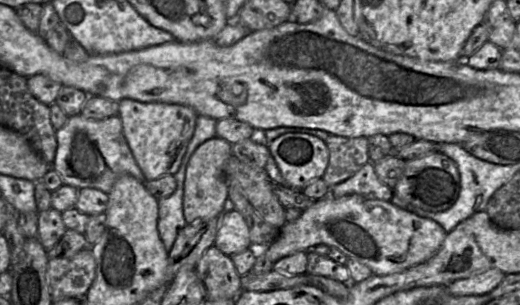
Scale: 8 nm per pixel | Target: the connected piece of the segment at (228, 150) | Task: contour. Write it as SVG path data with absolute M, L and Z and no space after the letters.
M215 137L201 144L191 156L183 195L183 213L188 225L220 217L225 212L229 196L224 166L232 155L232 145Z

